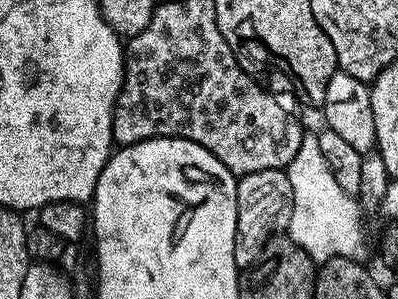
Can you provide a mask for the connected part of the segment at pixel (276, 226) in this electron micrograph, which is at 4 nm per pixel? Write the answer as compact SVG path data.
M285 170L254 171L237 180L234 247L234 263L237 269L251 270L265 256L273 238L287 230L292 207L294 207L294 196Z

